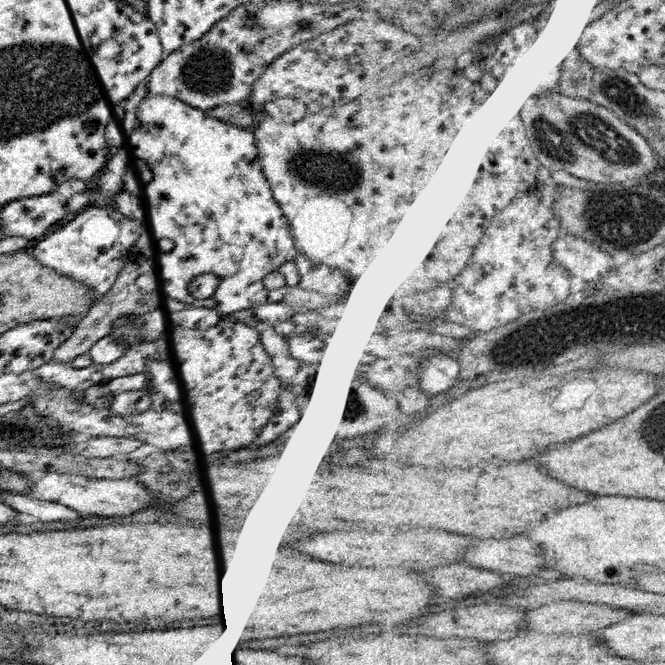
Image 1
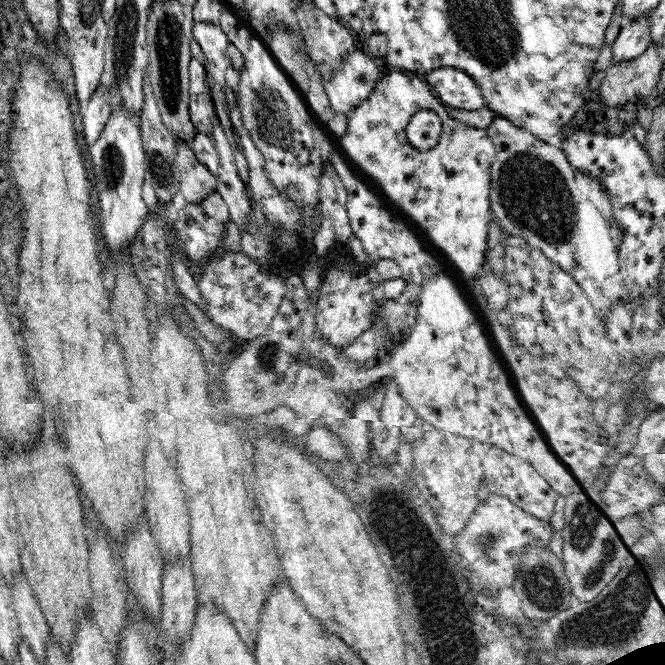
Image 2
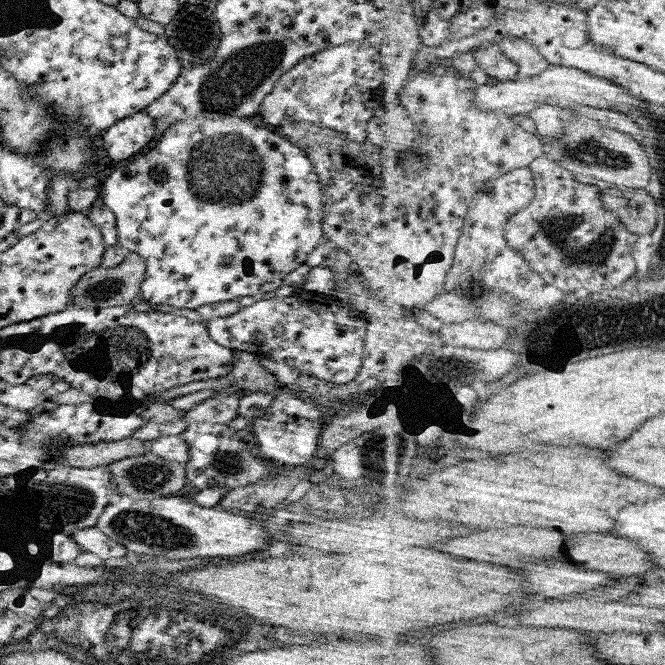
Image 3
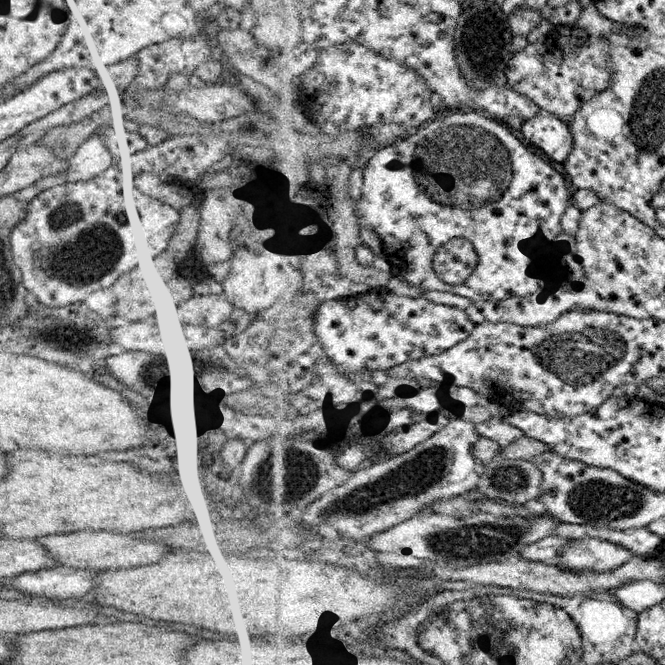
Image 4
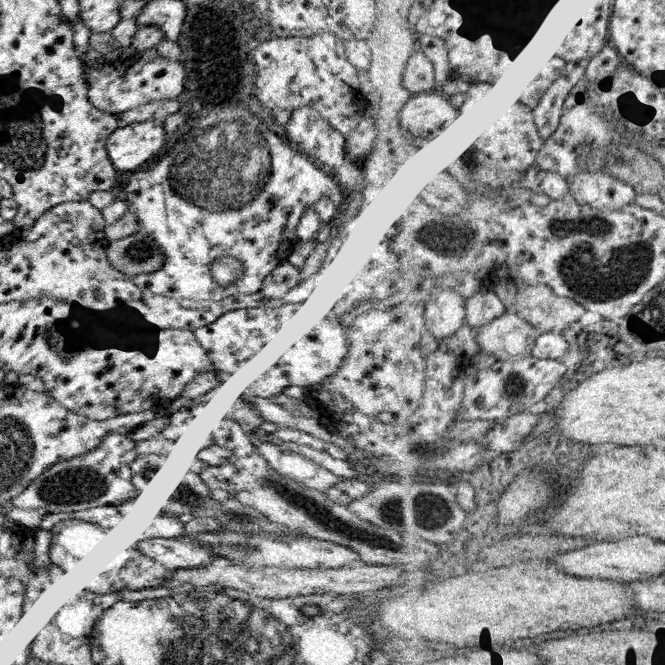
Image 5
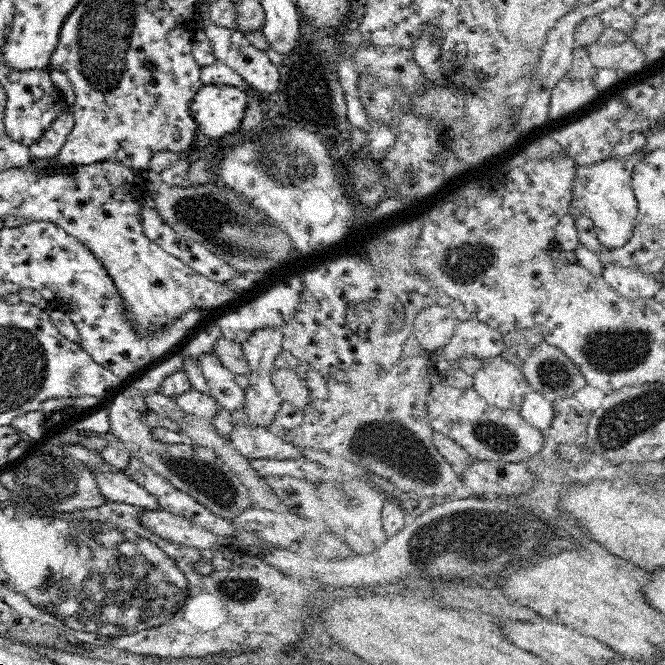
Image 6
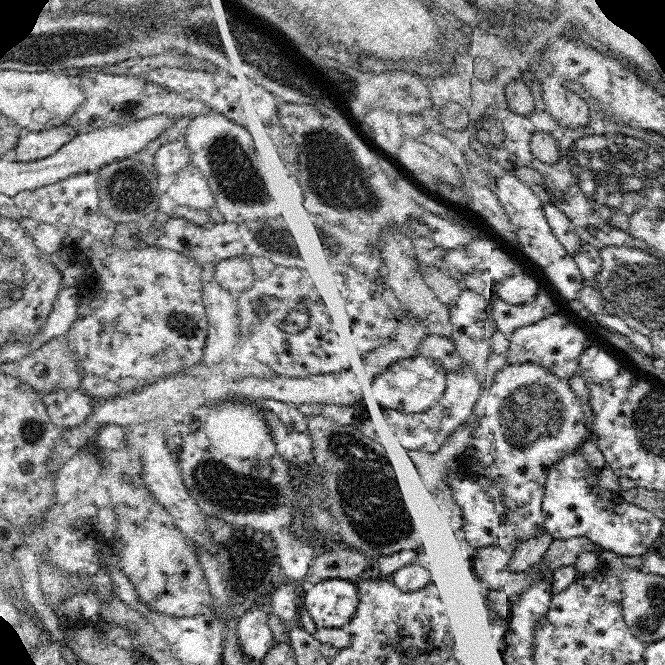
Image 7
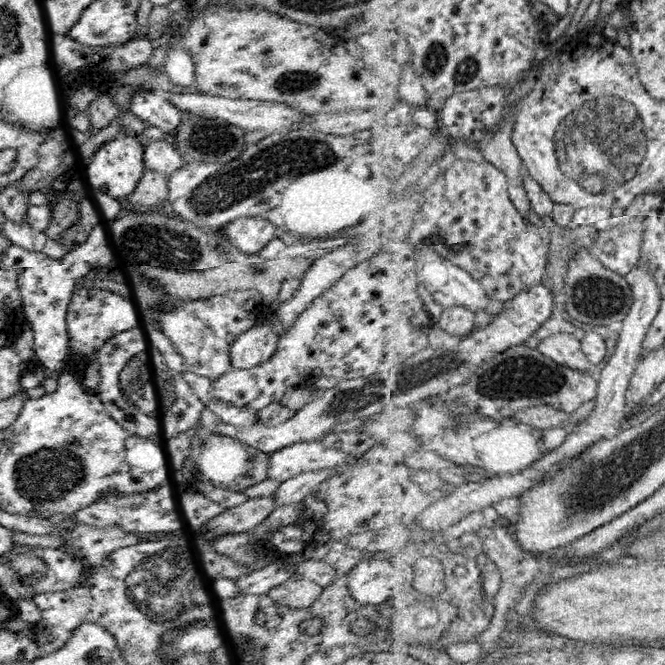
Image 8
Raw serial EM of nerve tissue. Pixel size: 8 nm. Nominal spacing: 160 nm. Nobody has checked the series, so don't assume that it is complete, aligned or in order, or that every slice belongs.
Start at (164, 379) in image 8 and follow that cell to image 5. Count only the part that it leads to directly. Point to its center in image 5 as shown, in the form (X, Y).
(61, 255)

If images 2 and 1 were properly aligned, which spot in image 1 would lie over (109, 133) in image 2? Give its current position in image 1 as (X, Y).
(95, 512)

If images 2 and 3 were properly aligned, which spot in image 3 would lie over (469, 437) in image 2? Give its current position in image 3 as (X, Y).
(459, 247)

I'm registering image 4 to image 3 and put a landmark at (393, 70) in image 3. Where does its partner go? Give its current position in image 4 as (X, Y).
(284, 67)

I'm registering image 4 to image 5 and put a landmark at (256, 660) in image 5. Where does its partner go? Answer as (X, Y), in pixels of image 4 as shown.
(437, 653)

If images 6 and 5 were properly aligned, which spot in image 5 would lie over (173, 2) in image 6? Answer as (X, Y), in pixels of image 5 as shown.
(56, 83)

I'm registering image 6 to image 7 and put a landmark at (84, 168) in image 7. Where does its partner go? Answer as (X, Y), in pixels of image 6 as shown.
(623, 377)

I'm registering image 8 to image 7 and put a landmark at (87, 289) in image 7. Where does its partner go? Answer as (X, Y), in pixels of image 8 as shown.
(518, 203)

